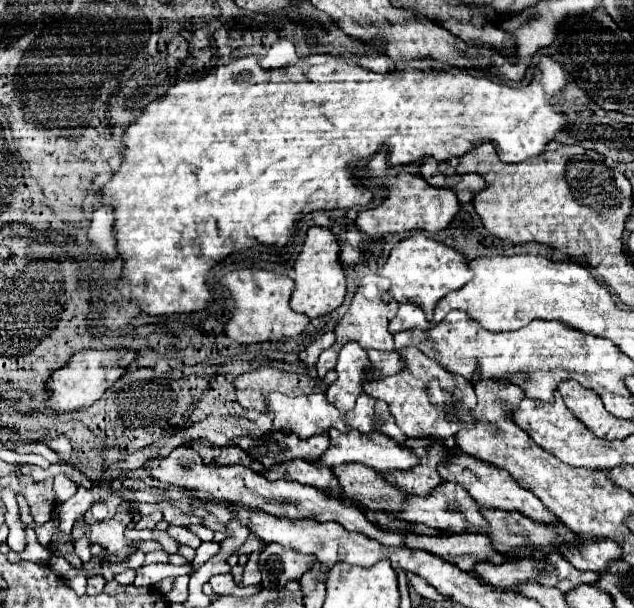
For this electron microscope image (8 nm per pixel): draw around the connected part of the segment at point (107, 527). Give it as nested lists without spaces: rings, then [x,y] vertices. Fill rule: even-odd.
[[[117,513],[109,521],[91,525],[91,543],[101,545],[111,555],[133,555],[137,549],[125,541],[125,529],[131,521],[131,513]]]

